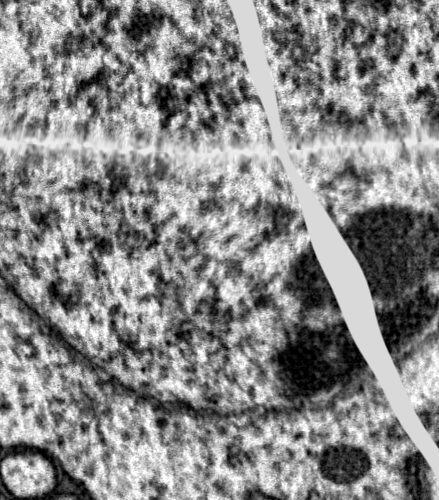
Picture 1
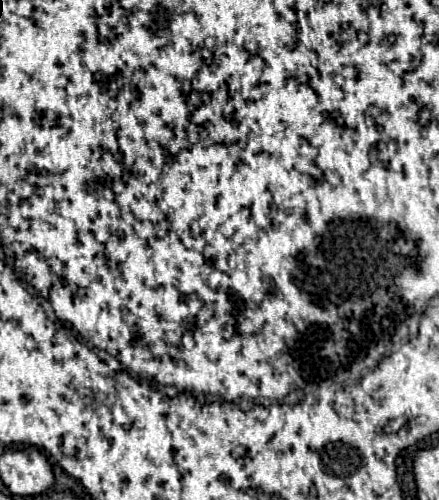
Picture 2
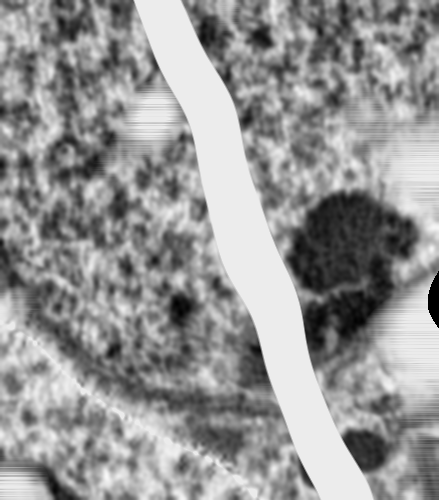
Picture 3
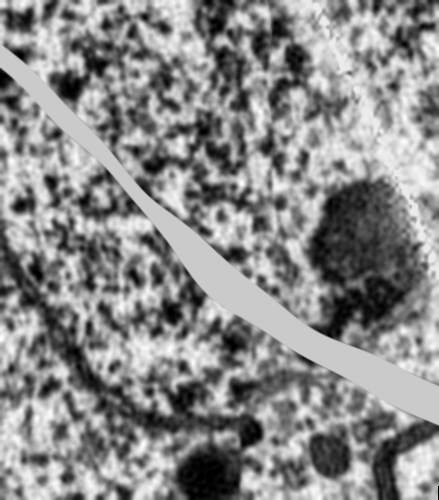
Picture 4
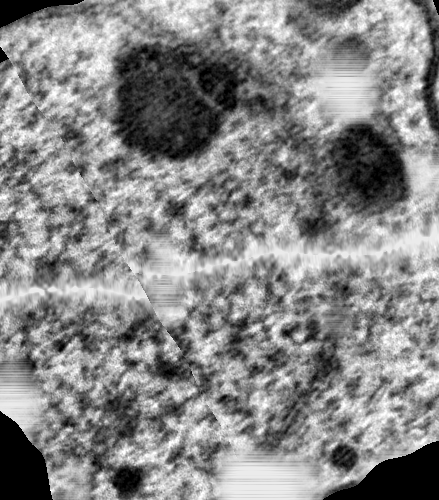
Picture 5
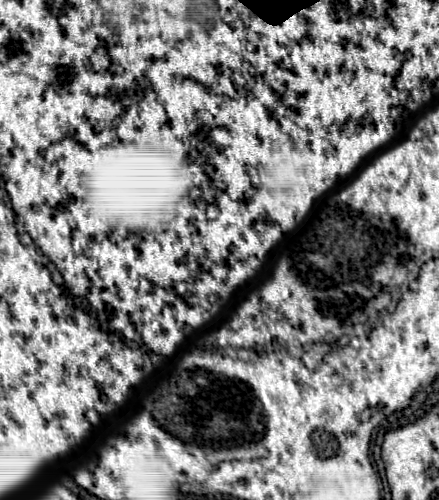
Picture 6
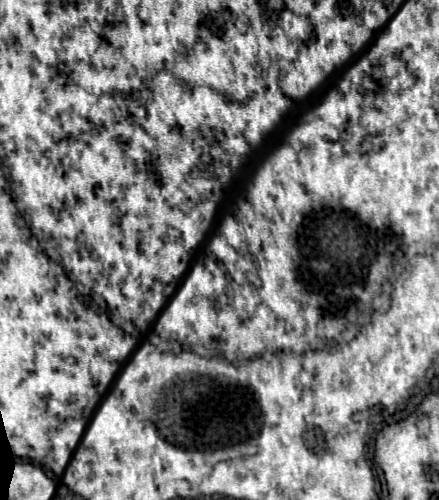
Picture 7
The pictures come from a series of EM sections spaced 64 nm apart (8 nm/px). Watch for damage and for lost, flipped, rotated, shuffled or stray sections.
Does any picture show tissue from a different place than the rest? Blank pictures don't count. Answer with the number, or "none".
none

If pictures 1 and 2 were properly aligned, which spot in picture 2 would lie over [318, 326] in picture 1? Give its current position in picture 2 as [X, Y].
[324, 319]

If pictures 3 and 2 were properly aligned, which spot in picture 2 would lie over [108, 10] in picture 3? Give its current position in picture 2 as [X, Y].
[147, 16]

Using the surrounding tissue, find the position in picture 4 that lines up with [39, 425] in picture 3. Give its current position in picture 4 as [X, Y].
[15, 461]

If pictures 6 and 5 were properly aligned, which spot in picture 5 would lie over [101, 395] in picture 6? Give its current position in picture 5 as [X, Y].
[385, 320]

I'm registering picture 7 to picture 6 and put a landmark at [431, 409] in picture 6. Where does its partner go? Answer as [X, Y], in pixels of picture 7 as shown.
[430, 411]

